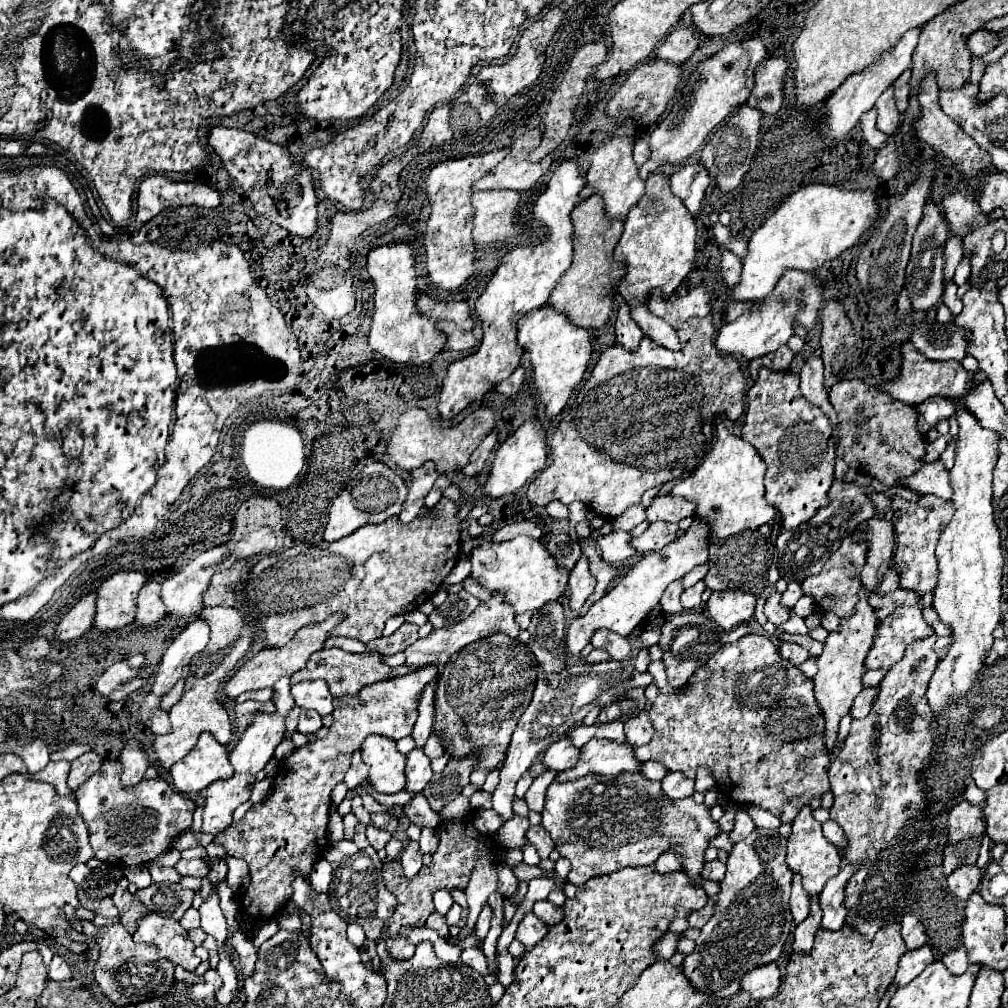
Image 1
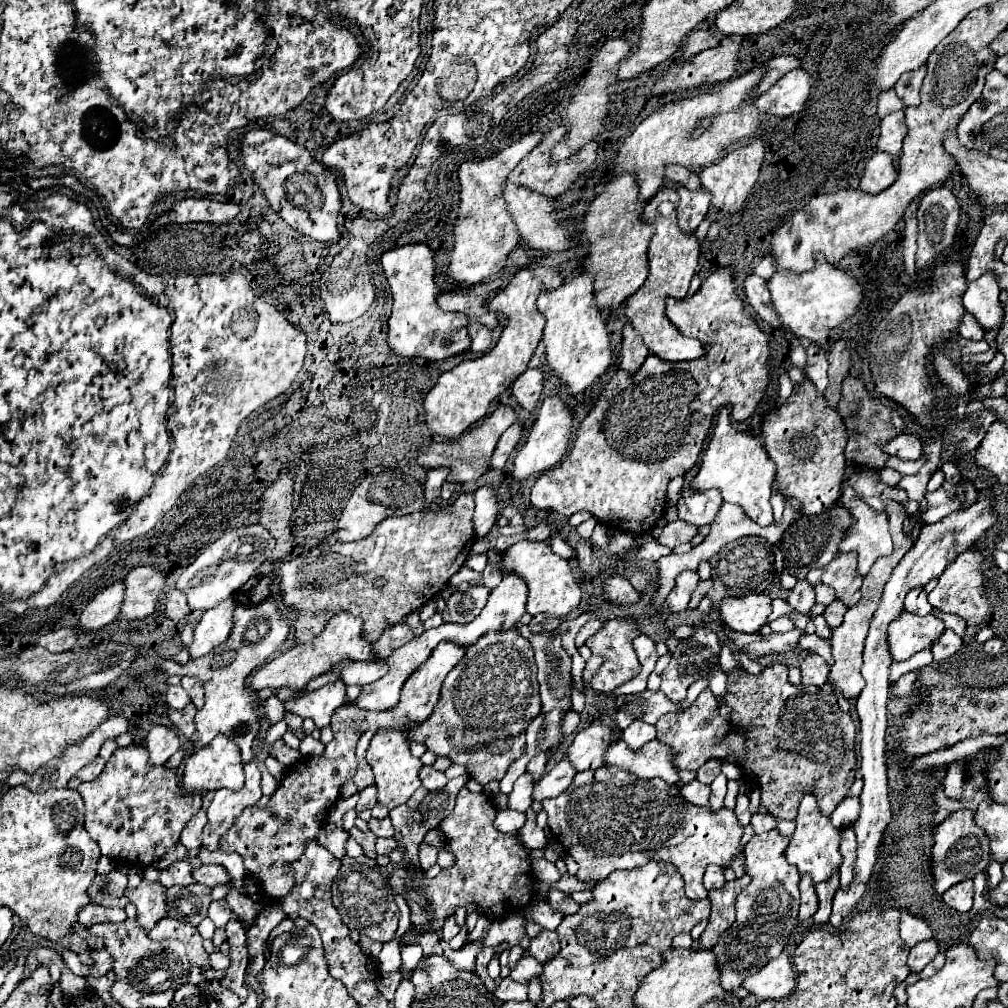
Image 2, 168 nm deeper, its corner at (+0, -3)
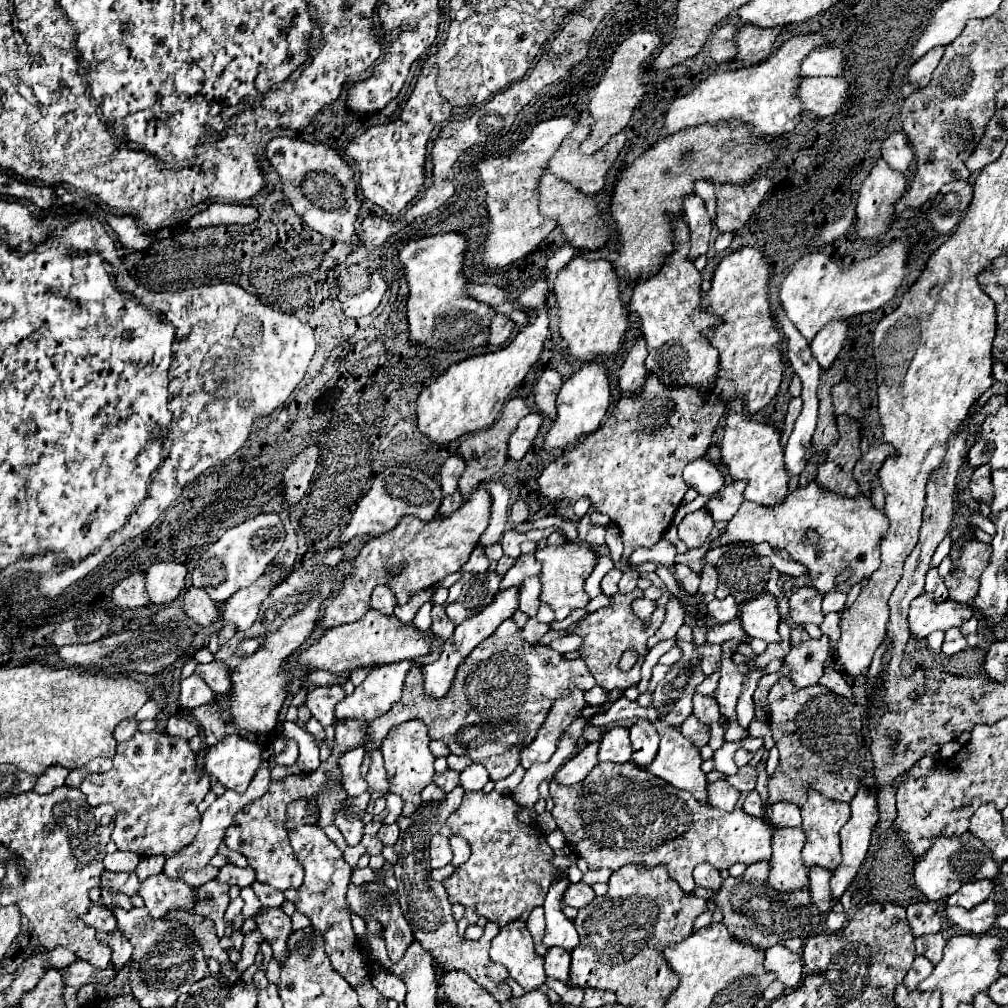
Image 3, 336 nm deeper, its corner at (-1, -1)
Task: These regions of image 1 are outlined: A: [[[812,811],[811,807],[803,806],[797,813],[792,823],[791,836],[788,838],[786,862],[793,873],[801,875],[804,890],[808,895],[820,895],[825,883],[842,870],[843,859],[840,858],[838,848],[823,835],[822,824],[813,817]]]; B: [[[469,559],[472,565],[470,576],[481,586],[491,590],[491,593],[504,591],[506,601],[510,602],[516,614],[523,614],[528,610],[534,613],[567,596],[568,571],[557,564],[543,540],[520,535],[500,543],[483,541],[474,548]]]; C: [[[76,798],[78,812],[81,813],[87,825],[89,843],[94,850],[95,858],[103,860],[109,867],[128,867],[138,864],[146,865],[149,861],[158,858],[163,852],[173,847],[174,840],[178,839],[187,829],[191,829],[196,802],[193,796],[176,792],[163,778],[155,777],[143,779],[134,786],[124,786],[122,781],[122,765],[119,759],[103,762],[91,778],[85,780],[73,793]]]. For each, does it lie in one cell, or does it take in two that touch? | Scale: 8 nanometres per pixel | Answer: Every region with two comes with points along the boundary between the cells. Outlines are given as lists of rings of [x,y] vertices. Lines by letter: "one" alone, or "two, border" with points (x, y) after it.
A: one
B: one
C: one

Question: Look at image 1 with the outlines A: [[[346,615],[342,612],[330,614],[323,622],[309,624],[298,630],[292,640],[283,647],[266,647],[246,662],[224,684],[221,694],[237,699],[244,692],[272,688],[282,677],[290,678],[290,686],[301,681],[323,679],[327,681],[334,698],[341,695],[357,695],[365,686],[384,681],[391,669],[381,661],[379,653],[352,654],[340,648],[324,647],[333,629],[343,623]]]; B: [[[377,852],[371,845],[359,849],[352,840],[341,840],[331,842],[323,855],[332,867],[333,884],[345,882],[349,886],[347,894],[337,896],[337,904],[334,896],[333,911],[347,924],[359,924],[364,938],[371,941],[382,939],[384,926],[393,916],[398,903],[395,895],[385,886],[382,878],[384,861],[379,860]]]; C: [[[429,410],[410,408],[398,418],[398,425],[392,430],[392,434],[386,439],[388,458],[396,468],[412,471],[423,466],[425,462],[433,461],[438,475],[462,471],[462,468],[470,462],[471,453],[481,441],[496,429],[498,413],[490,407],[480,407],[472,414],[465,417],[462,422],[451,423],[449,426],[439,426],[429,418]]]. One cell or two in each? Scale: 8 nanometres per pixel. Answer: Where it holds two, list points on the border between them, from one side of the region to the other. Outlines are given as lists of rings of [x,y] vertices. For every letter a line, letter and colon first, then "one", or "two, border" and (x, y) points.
A: two, border (324, 648), (317, 650), (303, 667), (289, 677)
B: one
C: one

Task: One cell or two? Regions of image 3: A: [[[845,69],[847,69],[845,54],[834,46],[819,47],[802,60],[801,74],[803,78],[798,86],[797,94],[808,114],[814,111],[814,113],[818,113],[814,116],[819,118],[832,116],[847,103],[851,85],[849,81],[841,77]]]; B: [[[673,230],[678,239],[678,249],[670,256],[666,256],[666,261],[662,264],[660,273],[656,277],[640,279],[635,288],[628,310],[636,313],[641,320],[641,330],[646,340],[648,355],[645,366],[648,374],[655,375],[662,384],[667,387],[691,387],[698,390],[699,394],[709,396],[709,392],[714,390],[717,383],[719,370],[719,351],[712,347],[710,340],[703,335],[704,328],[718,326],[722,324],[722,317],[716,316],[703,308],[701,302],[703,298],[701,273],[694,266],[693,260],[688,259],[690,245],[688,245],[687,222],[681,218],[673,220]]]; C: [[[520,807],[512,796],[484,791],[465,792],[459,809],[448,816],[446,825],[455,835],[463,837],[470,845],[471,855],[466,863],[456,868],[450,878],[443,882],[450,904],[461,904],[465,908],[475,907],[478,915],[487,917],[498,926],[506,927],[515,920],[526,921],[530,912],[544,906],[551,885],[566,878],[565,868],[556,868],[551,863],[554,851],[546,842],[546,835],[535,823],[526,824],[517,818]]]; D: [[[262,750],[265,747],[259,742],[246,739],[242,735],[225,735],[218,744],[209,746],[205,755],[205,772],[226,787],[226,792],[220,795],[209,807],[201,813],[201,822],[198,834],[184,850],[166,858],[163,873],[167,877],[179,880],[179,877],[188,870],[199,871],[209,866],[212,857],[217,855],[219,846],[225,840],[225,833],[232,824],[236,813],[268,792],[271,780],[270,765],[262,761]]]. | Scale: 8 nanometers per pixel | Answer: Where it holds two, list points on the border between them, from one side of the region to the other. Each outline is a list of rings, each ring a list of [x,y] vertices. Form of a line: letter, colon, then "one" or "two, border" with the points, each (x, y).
A: two, border (803, 76), (822, 75), (840, 76)
B: one
C: one
D: two, border (264, 764), (257, 769), (244, 792), (237, 792), (226, 788)

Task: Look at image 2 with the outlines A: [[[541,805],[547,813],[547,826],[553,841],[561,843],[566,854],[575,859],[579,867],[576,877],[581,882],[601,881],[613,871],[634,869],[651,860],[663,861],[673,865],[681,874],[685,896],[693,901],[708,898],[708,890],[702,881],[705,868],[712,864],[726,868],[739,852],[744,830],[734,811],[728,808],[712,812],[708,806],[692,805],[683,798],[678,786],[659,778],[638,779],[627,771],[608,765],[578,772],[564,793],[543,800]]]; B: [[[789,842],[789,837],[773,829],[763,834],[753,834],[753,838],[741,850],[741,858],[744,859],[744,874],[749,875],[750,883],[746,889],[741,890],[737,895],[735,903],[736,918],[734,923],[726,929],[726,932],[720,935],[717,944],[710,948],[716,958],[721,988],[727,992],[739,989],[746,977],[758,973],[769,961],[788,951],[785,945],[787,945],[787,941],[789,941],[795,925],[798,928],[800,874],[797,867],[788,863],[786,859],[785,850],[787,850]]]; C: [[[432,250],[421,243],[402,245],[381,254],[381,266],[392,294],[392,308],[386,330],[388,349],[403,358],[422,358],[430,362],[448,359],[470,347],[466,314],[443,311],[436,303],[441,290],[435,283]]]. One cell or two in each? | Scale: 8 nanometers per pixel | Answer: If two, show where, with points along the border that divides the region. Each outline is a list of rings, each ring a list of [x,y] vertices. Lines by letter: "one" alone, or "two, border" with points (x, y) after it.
A: one
B: one
C: one

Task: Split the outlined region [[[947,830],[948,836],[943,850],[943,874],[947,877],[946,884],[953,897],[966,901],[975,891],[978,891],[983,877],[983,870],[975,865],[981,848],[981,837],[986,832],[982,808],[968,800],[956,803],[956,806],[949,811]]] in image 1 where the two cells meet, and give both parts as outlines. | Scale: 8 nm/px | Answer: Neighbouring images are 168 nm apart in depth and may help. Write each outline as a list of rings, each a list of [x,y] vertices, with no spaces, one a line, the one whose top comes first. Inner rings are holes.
[[[968,800],[956,803],[949,811],[947,830],[942,862],[945,877],[960,866],[976,864],[981,837],[986,832],[982,808]]]
[[[976,865],[960,866],[949,877],[946,884],[953,897],[959,900],[968,900],[975,891],[978,891],[983,877],[983,870]]]

